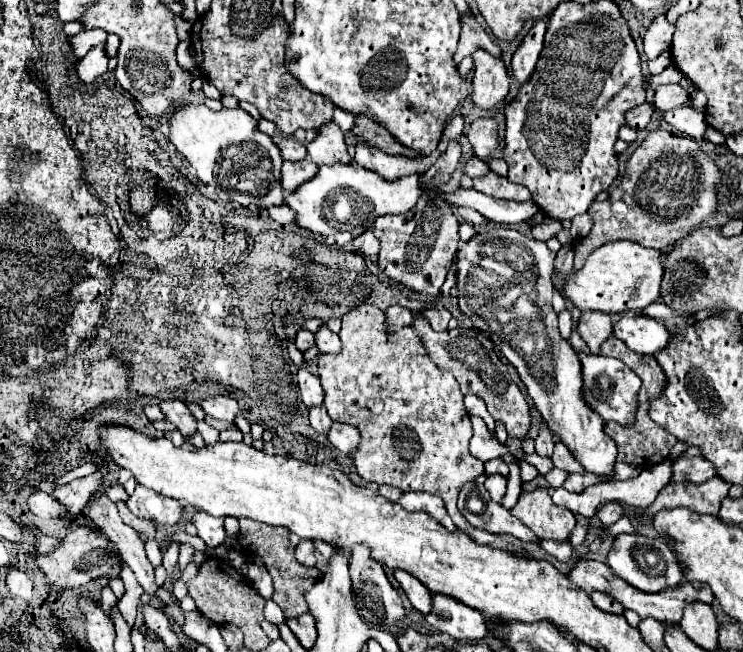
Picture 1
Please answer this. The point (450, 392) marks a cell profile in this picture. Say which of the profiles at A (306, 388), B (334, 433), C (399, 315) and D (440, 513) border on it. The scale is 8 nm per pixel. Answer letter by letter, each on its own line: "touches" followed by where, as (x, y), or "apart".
A: touches (322, 388)
B: touches (358, 432)
C: touches (389, 327)
D: touches (441, 499)

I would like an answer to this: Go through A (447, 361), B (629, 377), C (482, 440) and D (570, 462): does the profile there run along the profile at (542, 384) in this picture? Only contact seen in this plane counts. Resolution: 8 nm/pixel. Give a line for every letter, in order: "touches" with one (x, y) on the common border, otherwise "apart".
A: touches (486, 336)
B: touches (581, 390)
C: apart
D: touches (572, 454)

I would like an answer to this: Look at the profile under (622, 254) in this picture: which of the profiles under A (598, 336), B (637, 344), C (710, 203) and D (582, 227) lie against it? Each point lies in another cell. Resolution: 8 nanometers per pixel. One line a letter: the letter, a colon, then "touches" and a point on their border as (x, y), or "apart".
A: touches (596, 310)
B: touches (630, 311)
C: touches (617, 240)
D: apart

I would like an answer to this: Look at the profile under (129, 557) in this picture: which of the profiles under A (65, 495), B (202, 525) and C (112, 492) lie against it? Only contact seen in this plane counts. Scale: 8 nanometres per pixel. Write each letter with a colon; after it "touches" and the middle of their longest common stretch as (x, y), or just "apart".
A: touches (90, 499)
B: apart
C: touches (108, 497)

